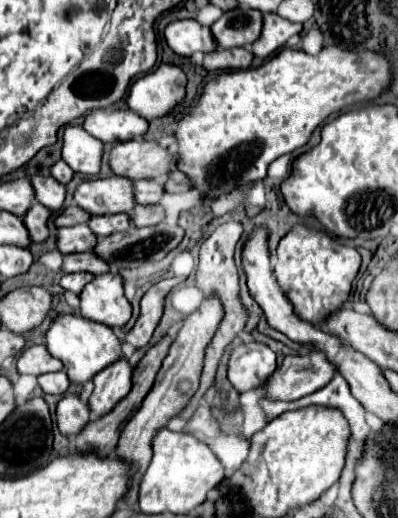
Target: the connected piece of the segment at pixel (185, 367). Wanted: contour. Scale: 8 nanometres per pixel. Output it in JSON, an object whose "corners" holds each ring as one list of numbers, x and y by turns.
{"corners":[[208,294,202,304,186,316,178,336,174,338,168,356,162,362,162,368,156,376,154,388,150,390,150,394,144,398,140,410,128,420,128,424,122,430,120,442,116,446,116,456,122,460,128,460,130,464,134,464,134,474,132,474,132,482,130,482,130,490,124,496,124,502,134,502,138,496,138,482,140,476,144,474,144,470,148,468,148,462,152,458,152,438,156,436,156,430,162,430,170,418,178,416,186,404,190,402,190,398,196,394,198,390,198,382,200,382,200,370,202,370,202,360,204,360,204,350,208,346,208,342,212,340,212,334,216,332,216,326,220,326,224,318,224,306,220,302,220,298,216,298,216,294]]}

